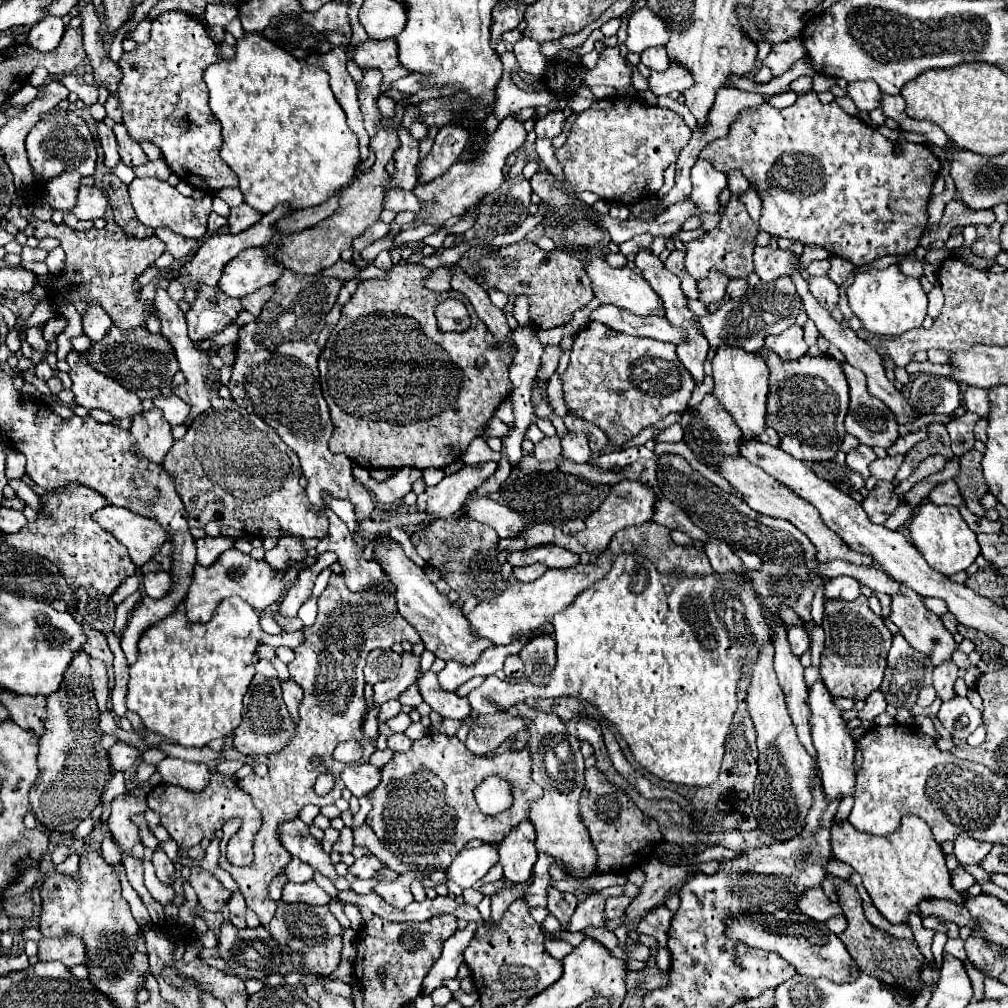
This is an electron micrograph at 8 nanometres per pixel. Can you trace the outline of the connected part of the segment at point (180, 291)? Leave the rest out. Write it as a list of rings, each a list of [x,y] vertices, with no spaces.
[[[172,279],[169,283],[167,292],[171,299],[175,301],[176,303],[179,303],[179,301],[183,300],[185,298],[185,290],[182,284],[176,280]]]

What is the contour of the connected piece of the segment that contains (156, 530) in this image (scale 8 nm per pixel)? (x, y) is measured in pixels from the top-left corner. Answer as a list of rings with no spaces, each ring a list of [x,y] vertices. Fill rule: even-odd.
[[[109,505],[95,513],[95,521],[113,533],[127,549],[131,561],[141,567],[161,549],[163,543],[171,541],[171,535],[149,517],[139,517],[129,509]]]

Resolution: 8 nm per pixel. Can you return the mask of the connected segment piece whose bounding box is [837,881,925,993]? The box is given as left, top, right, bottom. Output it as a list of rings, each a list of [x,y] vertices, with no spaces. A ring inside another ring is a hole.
[[[843,881],[837,887],[837,895],[839,895],[839,905],[843,905],[843,913],[849,921],[847,929],[839,935],[839,939],[845,943],[847,951],[857,961],[859,969],[869,973],[871,977],[877,977],[879,981],[887,983],[895,991],[919,993],[925,987],[925,983],[919,979],[919,967],[923,963],[923,955],[919,953],[917,943],[913,939],[897,939],[897,937],[873,927],[863,915],[861,897],[857,893],[857,887],[851,881]]]

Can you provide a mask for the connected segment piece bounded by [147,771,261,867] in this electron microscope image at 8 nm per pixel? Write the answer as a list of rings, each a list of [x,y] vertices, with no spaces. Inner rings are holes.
[[[211,771],[211,781],[207,781],[207,789],[203,789],[203,793],[187,793],[185,789],[179,789],[177,785],[159,783],[147,795],[147,805],[155,813],[159,813],[161,825],[183,849],[189,849],[191,845],[199,843],[199,831],[203,831],[203,825],[223,825],[227,819],[239,817],[243,823],[241,823],[241,829],[228,842],[227,859],[231,865],[237,865],[237,867],[251,865],[253,839],[261,827],[261,815],[253,807],[251,795],[241,789],[239,779]]]

